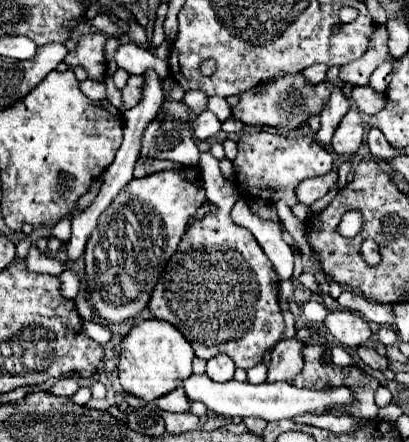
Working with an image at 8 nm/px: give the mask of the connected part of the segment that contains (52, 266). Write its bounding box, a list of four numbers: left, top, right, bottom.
[26,246,62,274]

